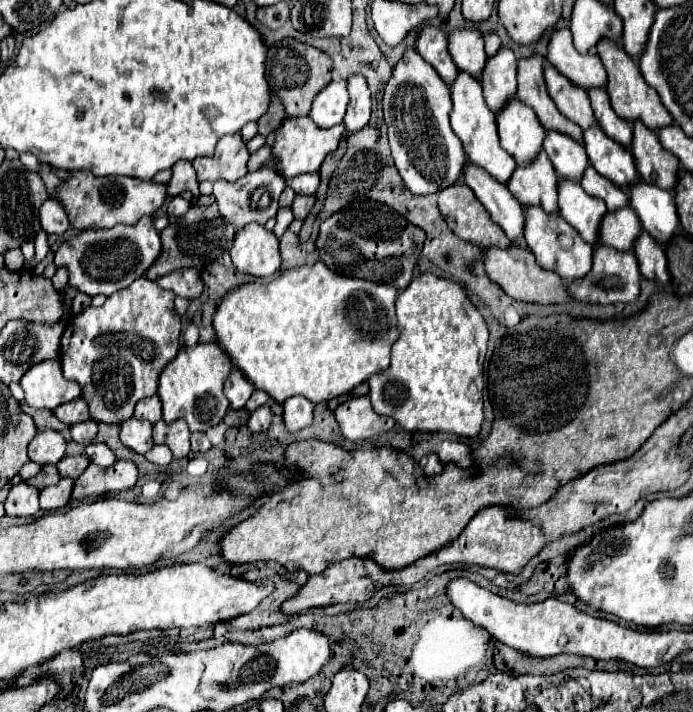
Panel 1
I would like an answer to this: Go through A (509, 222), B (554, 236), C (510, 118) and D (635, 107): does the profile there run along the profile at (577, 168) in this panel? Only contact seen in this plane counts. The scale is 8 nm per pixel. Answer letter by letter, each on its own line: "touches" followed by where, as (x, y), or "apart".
A: apart
B: apart
C: touches (543, 139)
D: apart

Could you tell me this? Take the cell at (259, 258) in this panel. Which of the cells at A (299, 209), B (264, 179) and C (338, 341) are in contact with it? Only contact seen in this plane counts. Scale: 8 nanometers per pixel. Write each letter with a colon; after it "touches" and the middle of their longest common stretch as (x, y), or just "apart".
A: apart
B: touches (249, 224)
C: touches (263, 279)

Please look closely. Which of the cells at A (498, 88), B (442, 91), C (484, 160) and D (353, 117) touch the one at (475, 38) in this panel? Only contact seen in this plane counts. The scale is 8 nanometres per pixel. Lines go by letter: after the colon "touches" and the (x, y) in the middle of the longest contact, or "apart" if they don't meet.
A: touches (483, 68)
B: apart
C: touches (469, 72)
D: apart

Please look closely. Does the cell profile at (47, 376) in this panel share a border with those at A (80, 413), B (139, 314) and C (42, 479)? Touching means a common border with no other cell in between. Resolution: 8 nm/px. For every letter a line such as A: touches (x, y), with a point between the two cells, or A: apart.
A: touches (65, 402)
B: touches (69, 379)
C: apart

